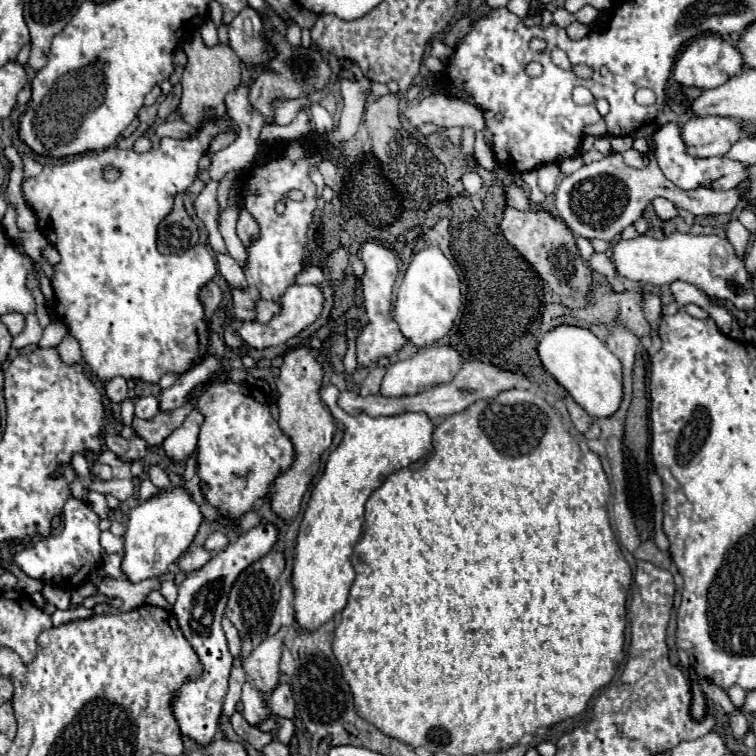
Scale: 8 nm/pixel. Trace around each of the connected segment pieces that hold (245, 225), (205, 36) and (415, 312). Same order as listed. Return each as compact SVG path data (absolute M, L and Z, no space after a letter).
M242 209L240 211L240 217L238 217L238 237L244 245L250 245L260 233L260 227L256 225L256 219L246 211Z
M204 21L204 23L198 27L198 31L200 31L200 37L202 37L202 41L204 41L208 47L214 47L214 45L218 43L216 25L214 25L212 21Z
M430 245L418 251L398 287L394 303L394 319L400 325L404 337L414 345L430 345L448 335L460 309L460 279L450 259L440 251L438 245Z

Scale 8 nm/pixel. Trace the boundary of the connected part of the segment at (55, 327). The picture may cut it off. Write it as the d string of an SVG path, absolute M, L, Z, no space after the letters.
M52 323L50 327L44 329L44 337L40 339L38 347L56 347L64 337L68 335L68 329L64 323Z

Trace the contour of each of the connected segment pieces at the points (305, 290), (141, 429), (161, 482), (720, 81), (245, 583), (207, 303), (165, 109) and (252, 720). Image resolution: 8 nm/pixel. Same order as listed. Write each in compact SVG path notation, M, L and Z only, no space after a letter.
M292 285L286 289L286 293L280 299L280 311L272 317L270 323L264 323L260 327L242 327L240 337L246 345L254 349L266 349L272 345L282 345L288 339L296 337L300 331L304 331L308 325L312 325L322 311L322 289L318 285Z
M186 405L174 413L158 413L154 419L140 419L134 417L132 419L132 429L134 433L138 433L140 437L144 437L148 441L148 445L160 445L176 427L182 425L182 419L186 417L186 413L190 411L192 405Z
M150 465L150 467L148 467L148 477L150 477L150 481L152 481L158 489L170 489L168 473L166 473L166 469L162 469L160 465Z
M700 35L692 39L678 57L674 65L674 79L686 87L714 89L724 85L724 81L728 81L730 77L740 75L740 71L742 71L742 55L732 43L724 41L718 35Z
M270 551L268 555L264 555L262 559L254 561L248 569L244 569L240 573L240 577L236 579L232 591L230 591L230 599L226 605L226 617L234 623L234 627L240 633L240 641L242 641L242 655L238 659L234 659L234 665L242 665L244 659L252 653L254 647L258 647L266 635L268 635L268 625L278 601L278 593L280 593L280 575L284 571L284 555L278 551Z
M206 285L202 289L202 295L200 295L200 301L204 303L204 309L206 309L206 321L210 319L210 315L218 309L218 305L222 303L224 299L224 293L220 289L220 285Z
M174 85L172 93L158 107L158 119L168 119L178 109L178 105L180 105L180 93L182 93L182 87Z
M250 681L242 685L242 703L244 703L244 719L250 725L262 723L264 719L270 717L270 709L266 707L264 695L256 687L252 687Z

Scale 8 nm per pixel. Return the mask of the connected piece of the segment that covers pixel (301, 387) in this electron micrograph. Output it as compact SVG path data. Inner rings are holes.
M300 347L300 349L292 349L290 353L286 353L284 363L280 367L280 375L276 379L276 389L280 395L278 425L284 431L284 435L290 437L294 445L294 461L290 469L282 471L274 479L272 493L270 493L270 509L278 517L282 517L286 523L292 523L292 519L298 515L302 495L306 493L312 477L316 475L320 467L320 457L332 445L332 437L336 429L334 417L324 407L318 395L320 387L322 387L322 365L316 361L316 351L310 347Z

